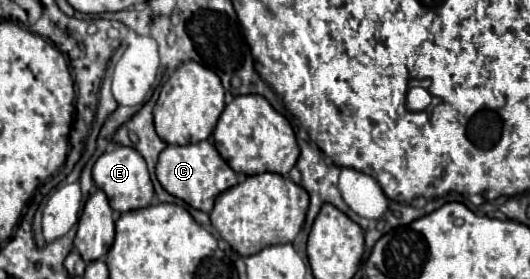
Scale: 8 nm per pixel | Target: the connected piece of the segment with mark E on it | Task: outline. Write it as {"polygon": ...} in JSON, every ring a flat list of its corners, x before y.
{"polygon":[[117,145,105,151,93,165,93,181,107,195,113,211,125,213,125,211,145,209,153,201,153,183,151,183,145,159,141,159,141,155,137,155,137,151,133,151,131,147]]}

